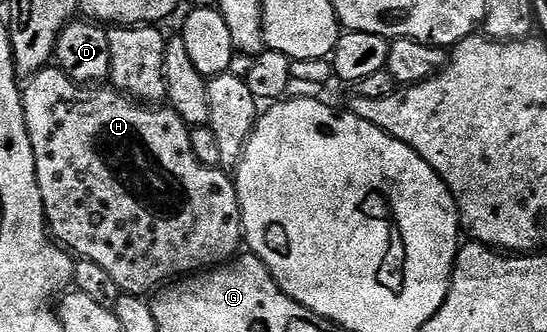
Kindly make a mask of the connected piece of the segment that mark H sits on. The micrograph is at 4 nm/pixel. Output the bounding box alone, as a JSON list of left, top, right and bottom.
[22,65,244,297]

